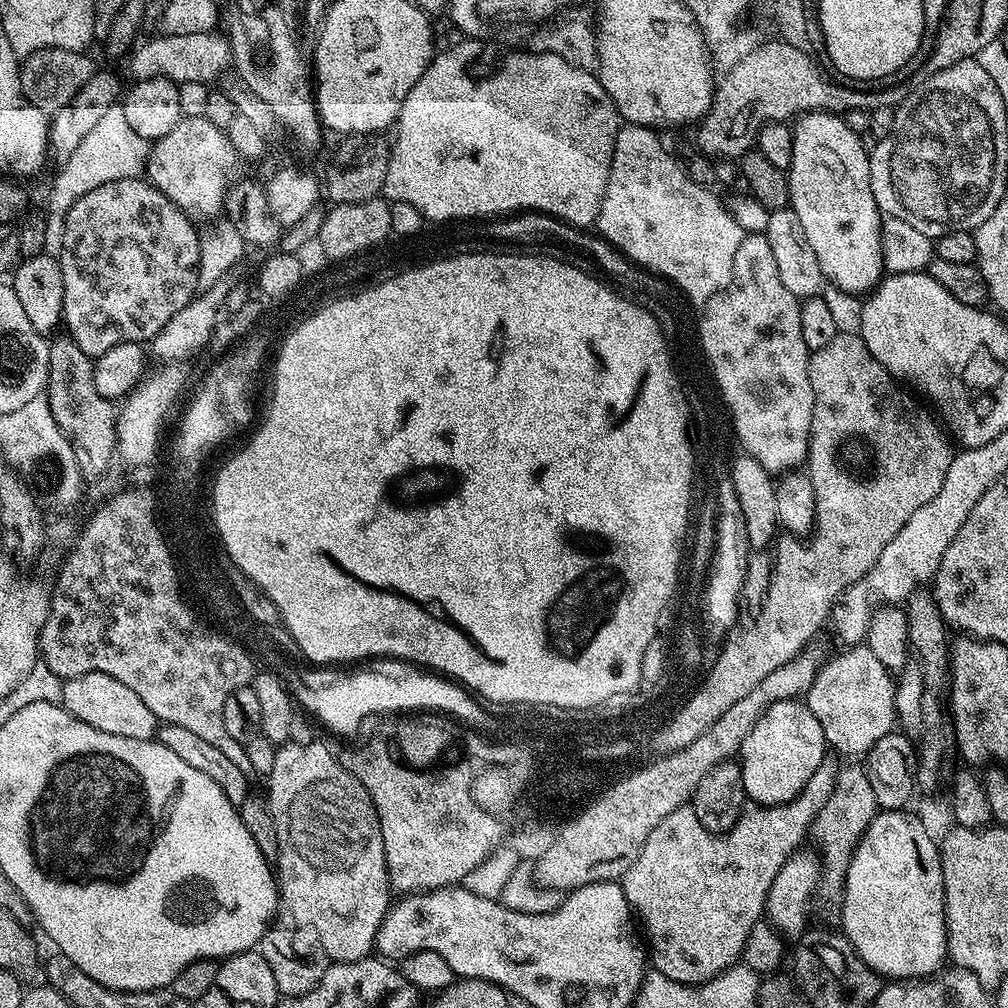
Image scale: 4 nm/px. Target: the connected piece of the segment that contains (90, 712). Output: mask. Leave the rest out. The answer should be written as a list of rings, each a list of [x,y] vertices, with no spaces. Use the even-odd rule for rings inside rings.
[[[95,672],[94,674],[82,674],[78,678],[65,680],[60,704],[74,718],[86,722],[86,726],[94,726],[94,730],[102,730],[106,734],[118,734],[118,738],[151,740],[158,732],[158,721],[150,710],[150,706],[146,706],[146,702],[142,702],[142,698],[138,698],[138,694],[134,694],[134,690],[130,690],[130,686],[118,682],[118,678],[110,678],[110,674]]]

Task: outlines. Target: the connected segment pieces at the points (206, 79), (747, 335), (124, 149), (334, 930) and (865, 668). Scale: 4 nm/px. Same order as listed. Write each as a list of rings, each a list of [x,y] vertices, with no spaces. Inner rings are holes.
[[[213,30],[177,36],[159,34],[160,36],[146,41],[145,44],[137,43],[126,56],[131,79],[149,80],[161,76],[167,80],[173,80],[178,86],[186,82],[208,84],[213,82],[212,80],[219,81],[232,64],[232,46],[227,35],[219,36],[218,33],[219,31]]]
[[[763,234],[745,235],[744,241],[738,246],[738,252],[734,254],[734,270],[732,279],[737,285],[721,292],[716,292],[699,313],[698,320],[704,324],[704,342],[708,344],[708,356],[712,356],[712,364],[716,364],[716,373],[711,375],[714,384],[720,387],[720,396],[732,415],[732,424],[736,427],[736,436],[747,455],[758,458],[766,471],[773,474],[783,473],[785,470],[795,469],[803,465],[808,459],[808,438],[810,436],[810,422],[814,414],[814,390],[810,386],[810,370],[808,369],[808,357],[810,355],[806,342],[802,338],[802,318],[800,317],[801,301],[786,286],[782,286],[782,278],[778,278],[778,265],[774,263],[774,254],[770,250],[770,242]]]
[[[115,104],[102,114],[101,120],[82,138],[70,158],[63,161],[48,196],[46,214],[62,218],[60,228],[65,228],[66,216],[74,202],[82,198],[83,194],[96,190],[108,182],[121,181],[122,178],[128,177],[141,177],[147,167],[150,152],[150,142],[139,137],[127,125],[123,105]]]
[[[315,742],[310,745],[296,745],[286,743],[279,745],[276,749],[274,758],[274,770],[266,773],[268,780],[268,792],[266,799],[268,801],[268,813],[274,822],[274,834],[278,834],[278,859],[275,861],[274,868],[278,873],[278,896],[288,907],[288,912],[304,928],[309,928],[316,935],[316,940],[320,943],[319,951],[323,953],[329,961],[332,962],[354,962],[363,960],[376,947],[376,935],[380,929],[380,924],[384,920],[385,913],[390,907],[388,892],[390,885],[388,883],[388,867],[386,866],[386,854],[384,853],[384,843],[382,842],[382,830],[380,829],[380,819],[376,813],[376,807],[372,804],[370,794],[364,788],[362,782],[358,782],[352,777],[351,772],[343,769],[339,759],[330,751],[329,745],[322,742]]]
[[[849,647],[841,656],[836,656],[825,664],[823,661],[817,667],[814,682],[806,693],[806,703],[810,714],[814,714],[814,718],[818,718],[818,726],[822,726],[825,745],[831,751],[833,748],[834,751],[848,756],[844,758],[863,757],[874,746],[874,742],[878,742],[878,738],[886,738],[886,734],[893,732],[898,724],[896,682],[893,673],[888,672],[886,666],[882,666],[882,662],[878,662],[877,656],[874,655],[874,647],[864,647]]]

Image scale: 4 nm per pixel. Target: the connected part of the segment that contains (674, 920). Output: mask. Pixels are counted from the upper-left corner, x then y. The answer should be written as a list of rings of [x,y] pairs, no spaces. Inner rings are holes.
[[[832,758],[824,759],[818,766],[818,770],[814,770],[814,774],[810,774],[810,782],[806,782],[806,786],[802,786],[802,790],[790,802],[786,802],[785,804],[765,804],[763,806],[745,807],[737,818],[736,824],[733,825],[728,832],[708,832],[706,828],[698,822],[694,810],[690,806],[674,810],[674,814],[666,814],[666,818],[662,818],[662,822],[658,822],[658,826],[654,826],[654,831],[651,832],[650,838],[646,838],[646,842],[642,846],[640,853],[625,867],[622,877],[622,887],[625,898],[628,899],[629,904],[632,906],[633,913],[638,917],[639,923],[646,933],[646,940],[650,948],[650,943],[652,943],[653,952],[651,948],[650,964],[655,971],[666,974],[666,978],[670,978],[679,984],[699,986],[705,984],[707,980],[715,978],[719,972],[724,972],[726,969],[731,968],[733,964],[741,959],[744,951],[744,943],[746,942],[746,934],[750,934],[752,927],[765,915],[764,903],[768,897],[770,882],[774,882],[774,874],[778,874],[778,870],[782,870],[782,866],[792,857],[793,852],[797,851],[797,849],[805,843],[812,823],[816,820],[816,815],[822,810],[822,806],[826,806],[826,802],[830,802],[830,794],[834,794],[834,786],[836,785],[836,779],[838,778],[840,769],[841,765],[839,763],[835,764]]]

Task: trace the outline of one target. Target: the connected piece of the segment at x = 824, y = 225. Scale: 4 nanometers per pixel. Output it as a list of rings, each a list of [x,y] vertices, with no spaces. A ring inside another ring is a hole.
[[[803,113],[792,128],[794,158],[786,175],[790,206],[802,222],[825,281],[842,291],[867,294],[886,269],[880,249],[882,213],[870,190],[870,153],[862,148],[860,135],[846,126],[843,115]]]

